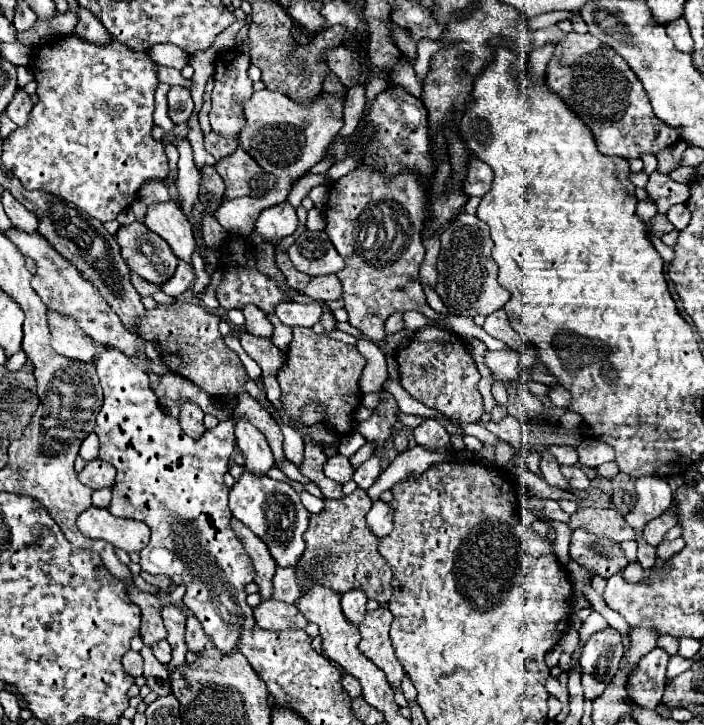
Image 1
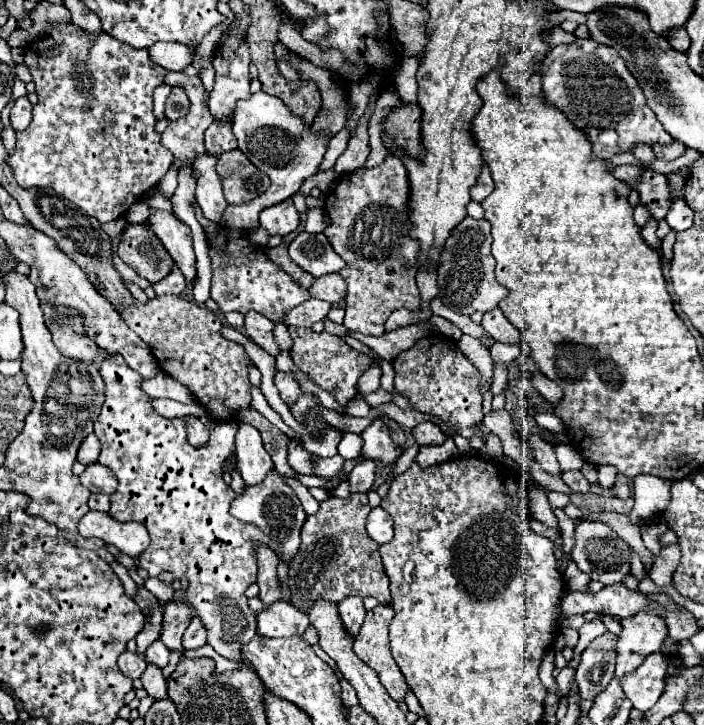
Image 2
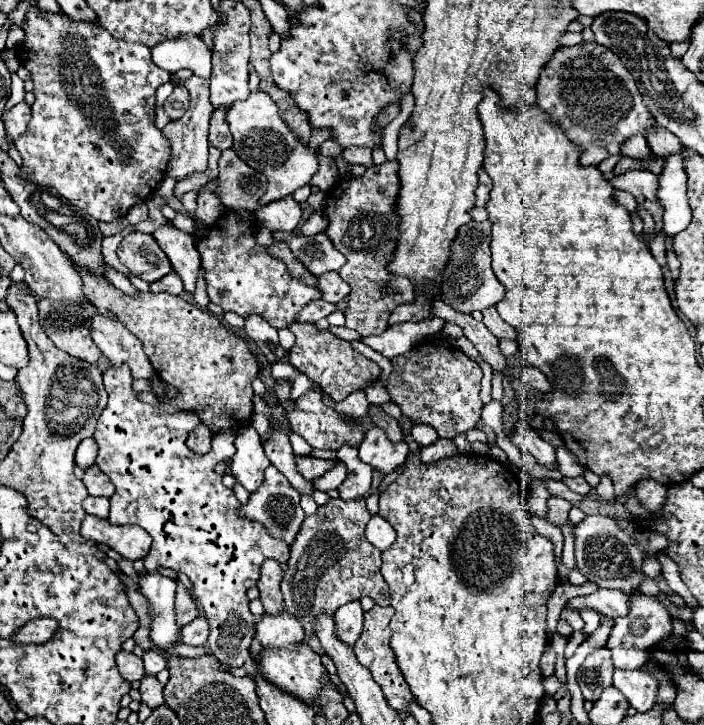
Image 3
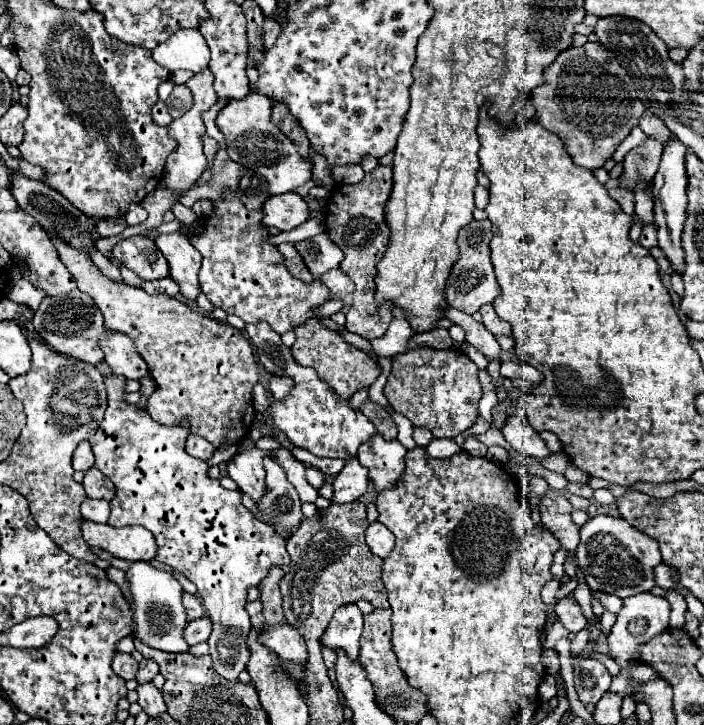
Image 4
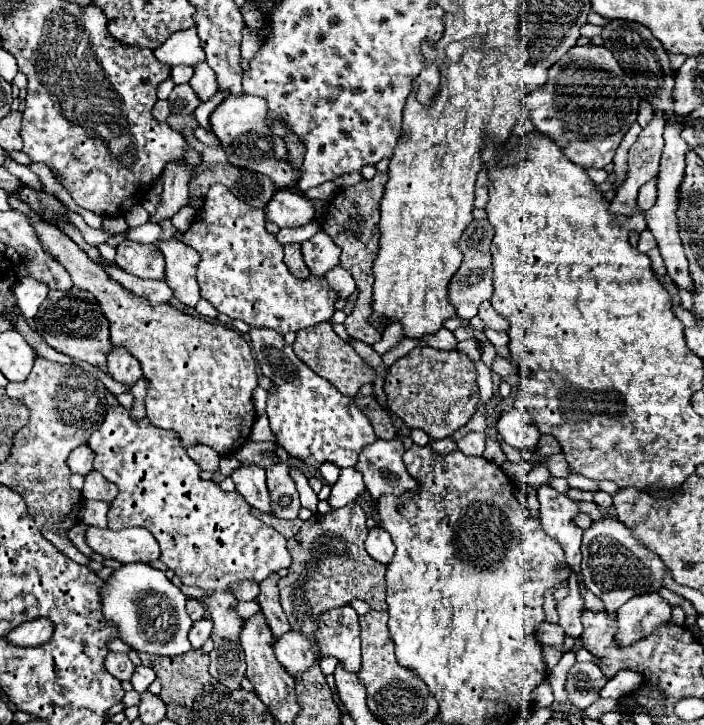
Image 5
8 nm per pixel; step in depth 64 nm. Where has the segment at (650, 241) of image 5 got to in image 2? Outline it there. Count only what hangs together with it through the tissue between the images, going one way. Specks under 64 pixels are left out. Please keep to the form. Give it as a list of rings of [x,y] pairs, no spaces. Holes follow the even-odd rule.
[[[644,170],[642,184],[636,188],[640,192],[640,202],[650,208],[654,216],[664,216],[668,204],[672,204],[672,188],[668,188],[668,178],[654,170]]]

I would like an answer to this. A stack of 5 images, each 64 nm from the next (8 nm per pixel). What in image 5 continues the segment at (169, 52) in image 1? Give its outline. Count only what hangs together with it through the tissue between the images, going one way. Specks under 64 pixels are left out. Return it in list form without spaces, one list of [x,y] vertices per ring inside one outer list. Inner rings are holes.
[[[188,28],[172,34],[154,50],[154,56],[168,66],[196,66],[204,62],[204,48],[196,28]]]

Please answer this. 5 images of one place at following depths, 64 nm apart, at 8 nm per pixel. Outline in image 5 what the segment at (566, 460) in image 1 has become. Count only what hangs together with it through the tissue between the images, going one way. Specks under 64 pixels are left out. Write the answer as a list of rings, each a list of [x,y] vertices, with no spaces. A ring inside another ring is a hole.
[[[568,474],[568,484],[572,486],[572,488],[578,488],[578,490],[592,490],[592,492],[596,492],[598,490],[598,484],[594,482],[594,480],[588,480],[586,476],[580,476],[580,474]]]

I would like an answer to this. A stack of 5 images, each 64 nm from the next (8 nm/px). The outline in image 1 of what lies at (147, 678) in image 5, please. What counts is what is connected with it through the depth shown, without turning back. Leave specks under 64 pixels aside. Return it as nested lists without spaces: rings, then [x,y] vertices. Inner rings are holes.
[[[158,640],[154,646],[154,656],[162,662],[162,664],[168,664],[170,662],[170,656],[172,656],[172,646],[168,644],[168,640]]]

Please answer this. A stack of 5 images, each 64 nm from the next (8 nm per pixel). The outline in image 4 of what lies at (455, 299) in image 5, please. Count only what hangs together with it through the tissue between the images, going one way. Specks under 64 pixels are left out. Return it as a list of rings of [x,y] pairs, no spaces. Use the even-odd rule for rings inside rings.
[[[472,220],[466,224],[458,234],[458,248],[460,258],[450,270],[450,278],[446,284],[446,302],[452,308],[458,308],[466,314],[474,314],[484,304],[492,304],[496,300],[496,294],[500,294],[500,286],[496,284],[494,270],[490,264],[490,220]]]

